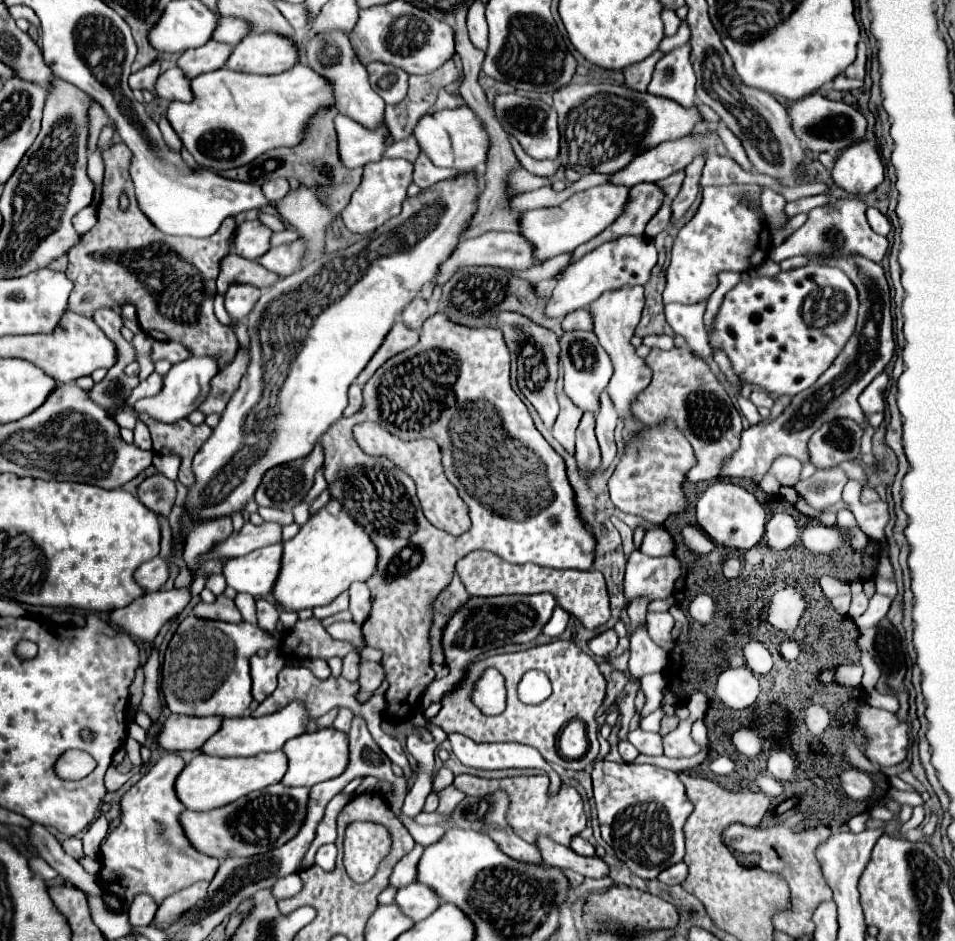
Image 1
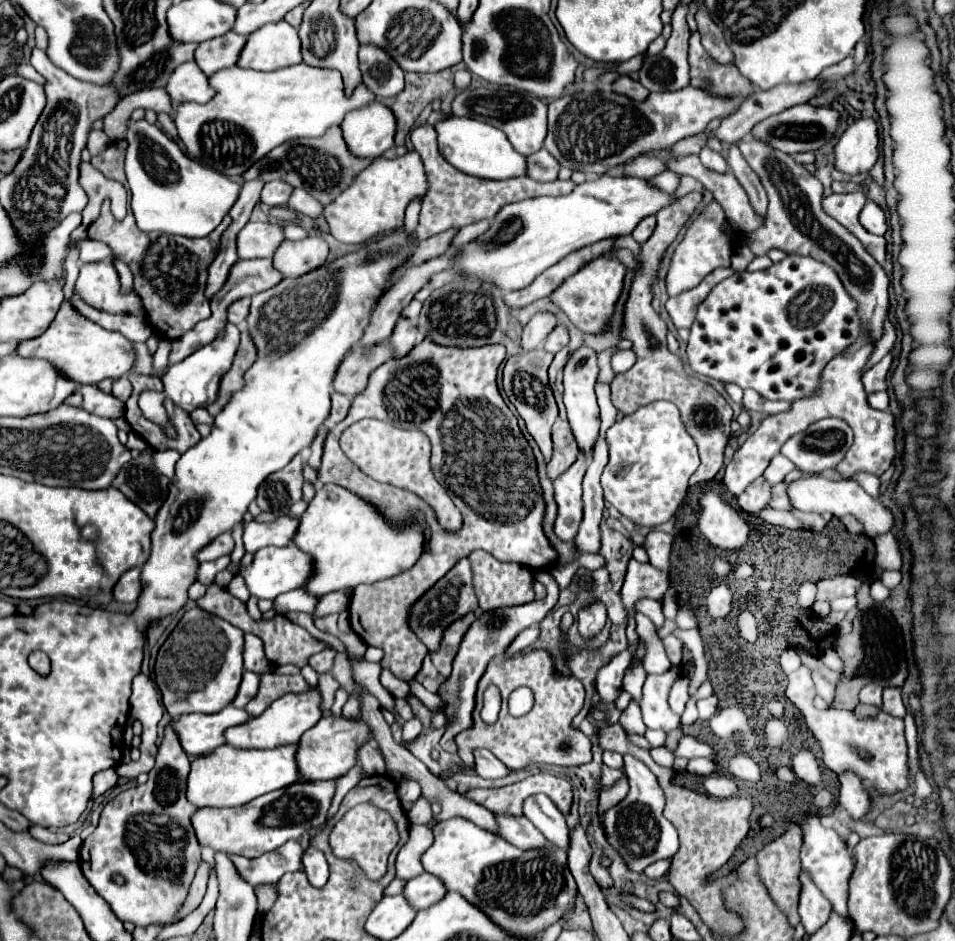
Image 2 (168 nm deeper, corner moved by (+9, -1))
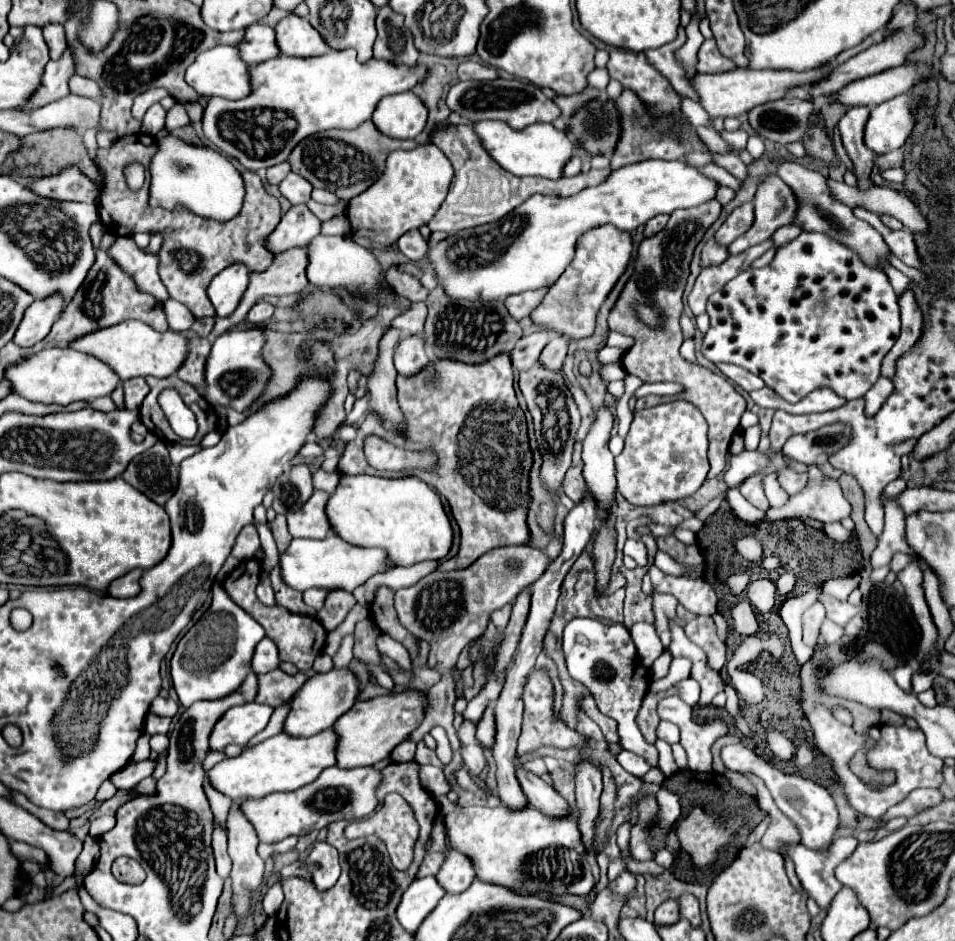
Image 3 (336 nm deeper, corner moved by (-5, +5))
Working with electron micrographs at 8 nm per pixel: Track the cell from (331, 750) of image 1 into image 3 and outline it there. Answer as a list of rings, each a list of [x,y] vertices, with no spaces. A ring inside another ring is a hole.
[[[418,690],[394,692],[394,694],[386,694],[386,696],[376,696],[366,702],[356,702],[332,726],[338,736],[336,766],[350,770],[350,768],[372,766],[374,762],[388,758],[390,752],[394,750],[394,746],[404,742],[408,738],[408,734],[422,722],[424,706],[426,706],[426,694],[422,694]]]

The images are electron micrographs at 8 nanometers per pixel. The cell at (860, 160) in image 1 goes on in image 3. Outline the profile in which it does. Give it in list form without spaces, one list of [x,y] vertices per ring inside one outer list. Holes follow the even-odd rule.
[[[902,94],[872,108],[864,128],[864,144],[874,154],[882,156],[904,146],[914,126],[912,96]]]

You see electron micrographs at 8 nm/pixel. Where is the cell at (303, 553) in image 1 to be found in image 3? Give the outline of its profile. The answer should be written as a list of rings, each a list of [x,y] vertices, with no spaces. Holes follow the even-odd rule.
[[[342,476],[326,504],[326,516],[332,532],[342,540],[360,548],[384,548],[394,566],[442,560],[452,544],[452,526],[438,494],[414,476]]]

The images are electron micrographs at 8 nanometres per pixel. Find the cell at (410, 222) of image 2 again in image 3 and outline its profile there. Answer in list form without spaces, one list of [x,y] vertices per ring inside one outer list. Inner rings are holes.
[[[415,230],[414,235],[402,235],[398,241],[398,248],[408,260],[417,262],[421,260],[428,251],[427,241]]]

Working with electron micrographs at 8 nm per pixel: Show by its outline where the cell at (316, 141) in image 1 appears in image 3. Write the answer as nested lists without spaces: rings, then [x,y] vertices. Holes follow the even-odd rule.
[[[366,120],[354,130],[326,130],[302,140],[288,156],[290,168],[304,176],[314,188],[334,192],[340,200],[350,200],[364,192],[384,172],[384,162],[394,150],[414,150],[414,140],[394,140],[382,136],[376,126]]]

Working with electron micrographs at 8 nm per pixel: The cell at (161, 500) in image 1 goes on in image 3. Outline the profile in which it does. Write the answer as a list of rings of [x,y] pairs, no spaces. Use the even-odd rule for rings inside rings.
[[[158,440],[152,448],[144,454],[136,456],[122,478],[140,490],[144,496],[154,500],[156,504],[164,506],[178,486],[178,466],[170,462],[168,448],[162,440]]]

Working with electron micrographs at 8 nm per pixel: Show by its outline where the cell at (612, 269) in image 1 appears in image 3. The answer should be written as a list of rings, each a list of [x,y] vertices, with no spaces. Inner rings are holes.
[[[536,330],[528,336],[522,336],[518,340],[518,344],[514,346],[514,350],[510,352],[512,358],[512,366],[520,372],[520,370],[528,370],[530,366],[534,366],[544,350],[544,346],[550,342],[550,330]]]

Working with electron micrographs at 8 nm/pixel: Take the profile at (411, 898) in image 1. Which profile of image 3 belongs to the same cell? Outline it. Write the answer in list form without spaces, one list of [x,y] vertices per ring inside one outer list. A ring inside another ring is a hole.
[[[450,850],[442,868],[436,874],[436,880],[442,888],[446,888],[446,894],[460,894],[464,892],[472,880],[474,880],[474,868],[466,856],[460,852]]]

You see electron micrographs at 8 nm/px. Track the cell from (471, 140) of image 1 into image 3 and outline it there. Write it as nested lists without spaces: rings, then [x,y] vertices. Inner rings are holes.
[[[480,120],[474,124],[482,148],[510,174],[514,176],[542,176],[556,180],[562,176],[564,164],[572,158],[572,140],[556,130],[552,124],[532,124],[524,130],[510,128],[504,120]]]

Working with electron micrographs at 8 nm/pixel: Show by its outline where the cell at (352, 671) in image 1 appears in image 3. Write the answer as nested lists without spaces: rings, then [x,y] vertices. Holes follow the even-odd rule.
[[[362,620],[356,624],[356,644],[354,644],[354,658],[362,660],[366,666],[380,664],[380,654],[376,650],[376,638],[380,636],[378,626],[372,620]]]

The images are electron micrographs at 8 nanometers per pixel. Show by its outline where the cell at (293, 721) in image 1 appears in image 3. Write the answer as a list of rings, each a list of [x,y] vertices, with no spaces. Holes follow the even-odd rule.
[[[330,670],[328,674],[314,674],[304,682],[304,686],[294,694],[290,702],[290,712],[284,722],[284,732],[290,736],[314,736],[326,728],[330,728],[338,716],[348,712],[358,696],[358,680],[356,676],[344,670]]]

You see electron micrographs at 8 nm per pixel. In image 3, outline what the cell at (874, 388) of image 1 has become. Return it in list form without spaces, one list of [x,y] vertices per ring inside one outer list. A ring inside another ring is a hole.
[[[908,290],[900,298],[900,310],[902,310],[902,332],[900,332],[900,338],[896,340],[892,350],[882,360],[882,376],[888,376],[888,378],[892,378],[896,374],[896,360],[916,346],[916,342],[922,336],[922,326],[924,326],[922,312],[916,306],[912,290]]]

